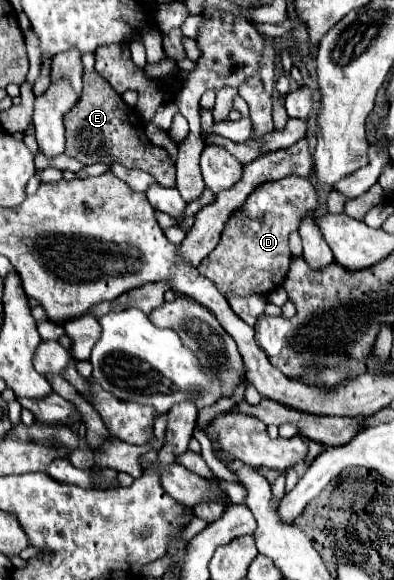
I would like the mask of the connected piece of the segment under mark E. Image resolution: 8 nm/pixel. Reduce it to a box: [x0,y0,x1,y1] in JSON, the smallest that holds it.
[65,73,175,187]

